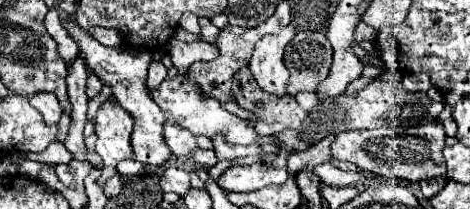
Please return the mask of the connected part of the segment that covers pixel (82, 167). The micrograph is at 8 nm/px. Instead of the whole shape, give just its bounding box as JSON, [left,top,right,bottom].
[55,161,91,191]

